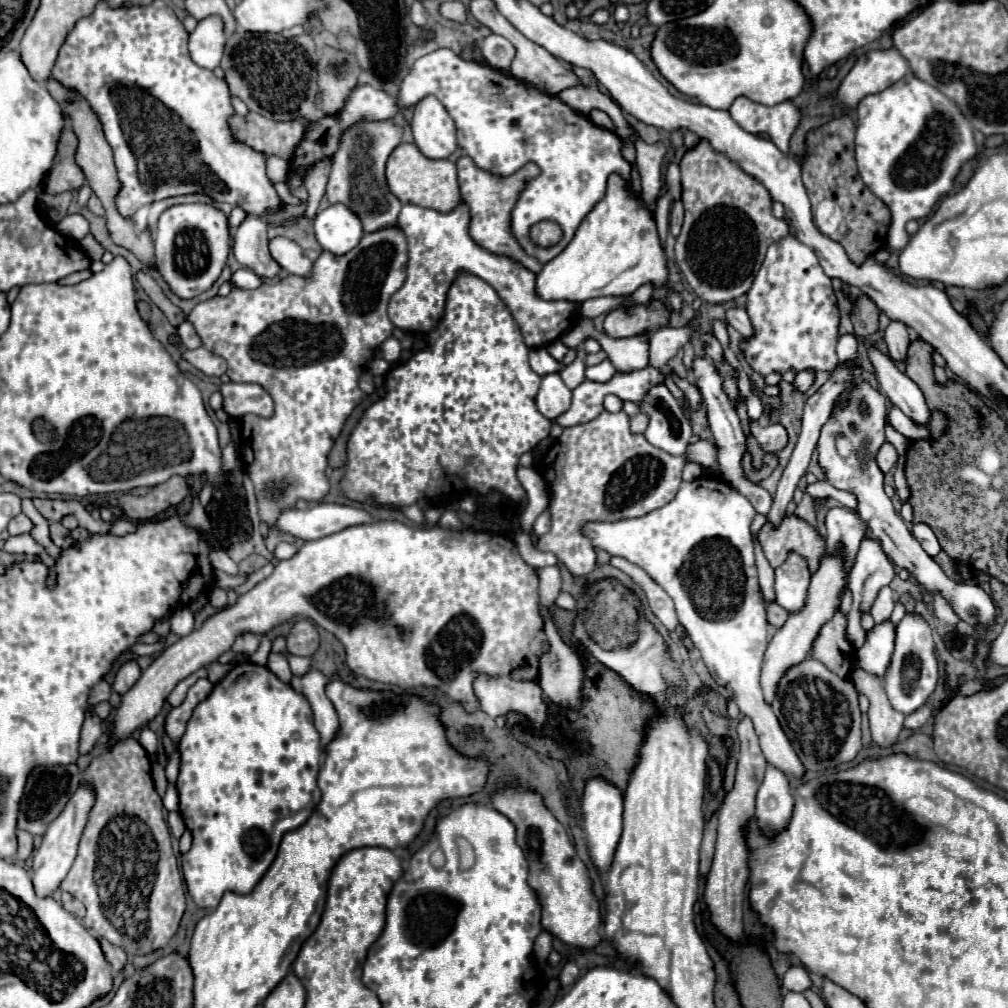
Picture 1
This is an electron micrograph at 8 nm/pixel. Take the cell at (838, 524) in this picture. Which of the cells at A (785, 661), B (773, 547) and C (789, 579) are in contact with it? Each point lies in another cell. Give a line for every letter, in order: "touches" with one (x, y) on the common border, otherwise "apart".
A: touches (840, 562)
B: touches (824, 546)
C: apart

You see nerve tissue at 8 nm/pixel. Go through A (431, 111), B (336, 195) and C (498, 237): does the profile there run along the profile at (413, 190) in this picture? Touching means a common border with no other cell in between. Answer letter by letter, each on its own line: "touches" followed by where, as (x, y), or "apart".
A: touches (428, 157)
B: touches (386, 177)
C: touches (457, 181)

